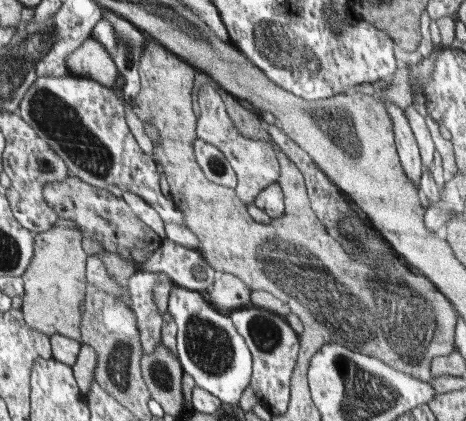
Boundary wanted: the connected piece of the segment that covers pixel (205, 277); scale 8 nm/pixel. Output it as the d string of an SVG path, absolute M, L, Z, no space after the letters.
M164 239L162 248L154 252L142 272L164 272L174 284L192 291L208 291L214 286L216 270L200 252L195 252L170 239Z

